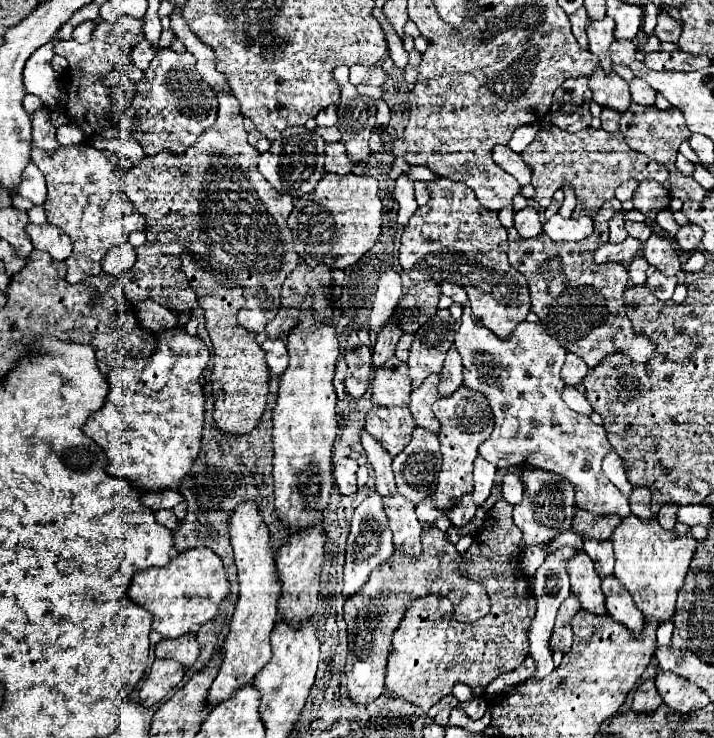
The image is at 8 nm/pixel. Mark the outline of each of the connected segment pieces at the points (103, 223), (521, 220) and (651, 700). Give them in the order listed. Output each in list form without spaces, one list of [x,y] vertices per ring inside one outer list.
[[[89,144],[59,146],[53,156],[45,156],[45,152],[33,148],[31,160],[47,180],[47,200],[43,208],[49,224],[61,228],[73,242],[73,252],[65,260],[65,280],[69,284],[77,284],[93,274],[99,274],[103,270],[103,254],[117,244],[125,244],[131,232],[145,228],[145,218],[137,212],[121,188],[121,180],[133,164],[117,152],[97,150]]]
[[[527,206],[519,212],[515,212],[515,230],[519,232],[521,238],[533,238],[541,234],[541,222],[539,222],[539,214],[535,208]]]
[[[645,680],[637,690],[635,690],[635,696],[633,696],[633,706],[631,710],[633,712],[653,712],[657,706],[661,706],[663,700],[661,696],[657,694],[657,688],[655,688],[655,680]]]

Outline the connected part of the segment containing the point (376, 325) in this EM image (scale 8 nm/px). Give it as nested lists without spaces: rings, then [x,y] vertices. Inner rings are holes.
[[[387,270],[377,286],[375,292],[375,300],[373,300],[373,308],[371,308],[371,316],[369,316],[369,330],[377,332],[379,328],[385,326],[385,322],[389,320],[389,316],[393,314],[397,300],[401,298],[401,278],[397,272]]]

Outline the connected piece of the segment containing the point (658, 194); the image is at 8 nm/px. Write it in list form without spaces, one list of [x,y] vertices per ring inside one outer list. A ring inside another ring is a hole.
[[[641,182],[633,194],[633,206],[649,220],[655,220],[659,210],[669,208],[669,192],[659,182]]]

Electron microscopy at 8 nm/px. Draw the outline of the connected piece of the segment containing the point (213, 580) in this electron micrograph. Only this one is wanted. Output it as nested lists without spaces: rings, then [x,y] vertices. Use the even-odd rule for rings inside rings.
[[[191,548],[171,558],[167,566],[141,570],[133,576],[131,584],[133,590],[129,588],[127,594],[133,598],[133,602],[147,608],[155,616],[153,630],[163,638],[179,638],[209,622],[231,588],[221,558],[209,548]]]

